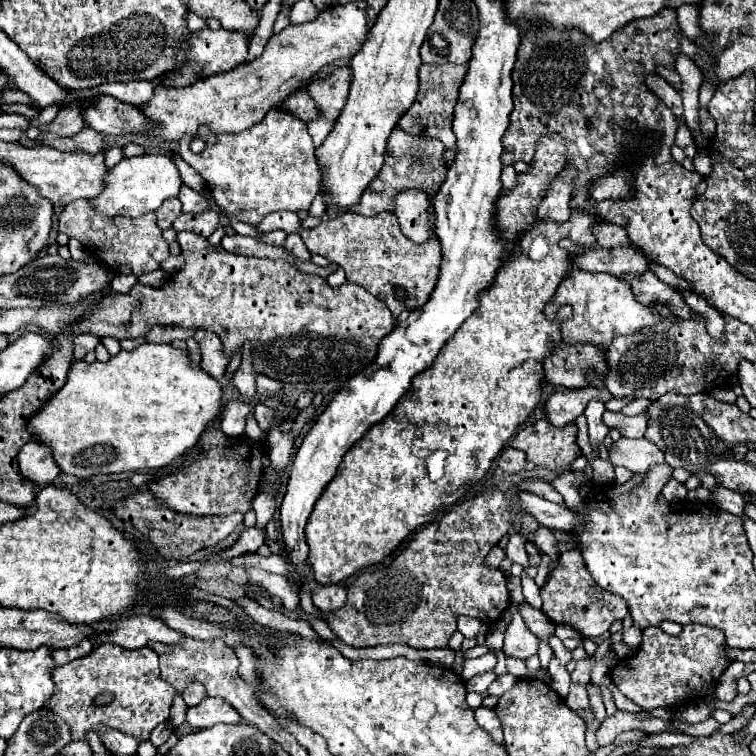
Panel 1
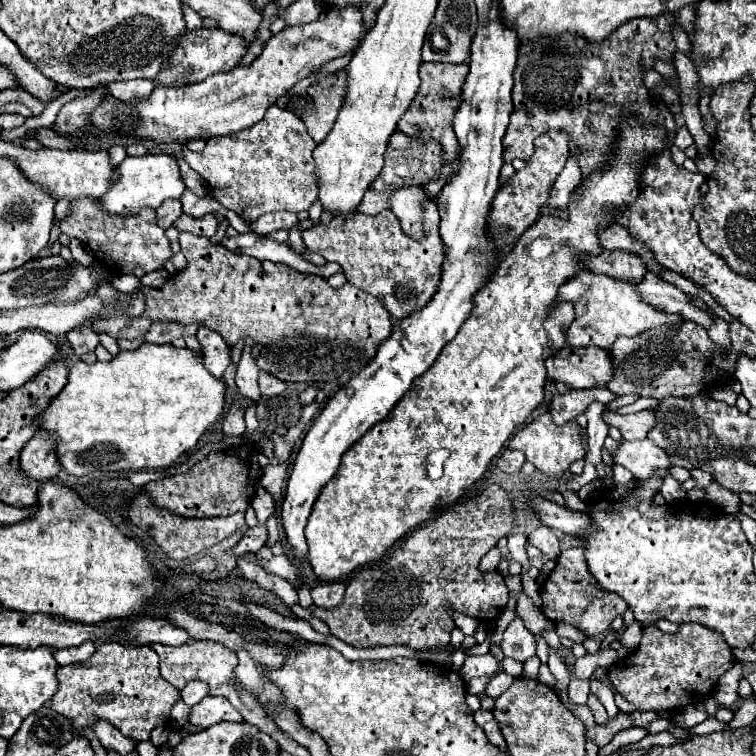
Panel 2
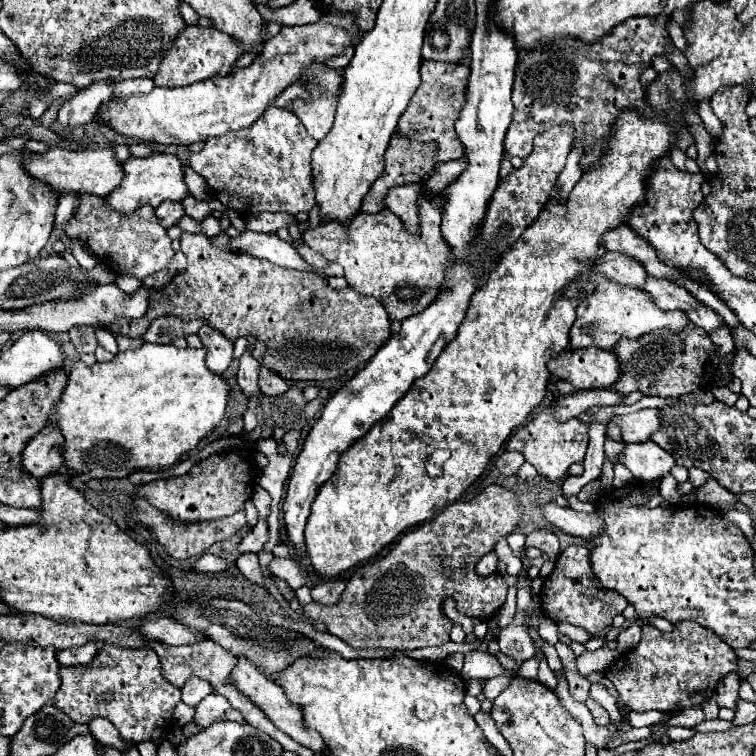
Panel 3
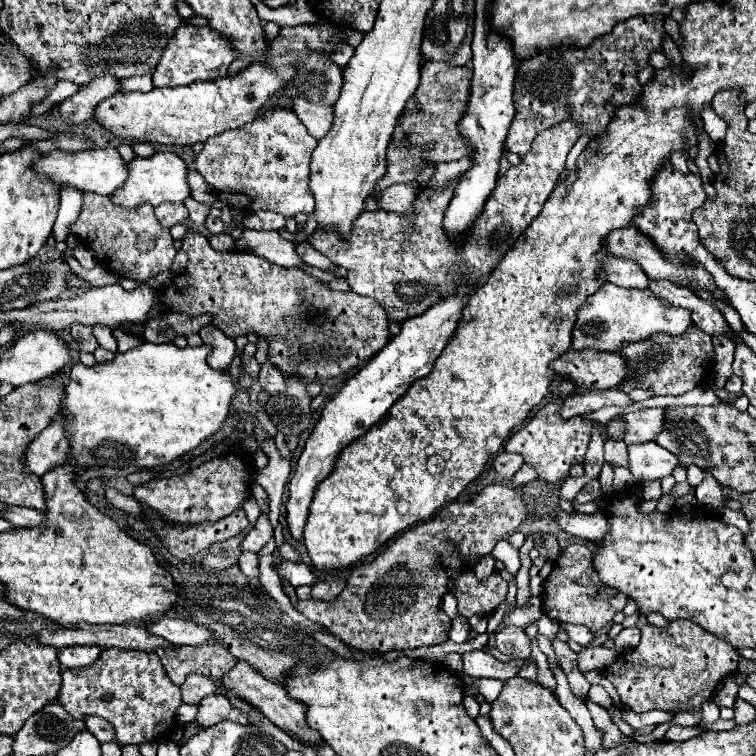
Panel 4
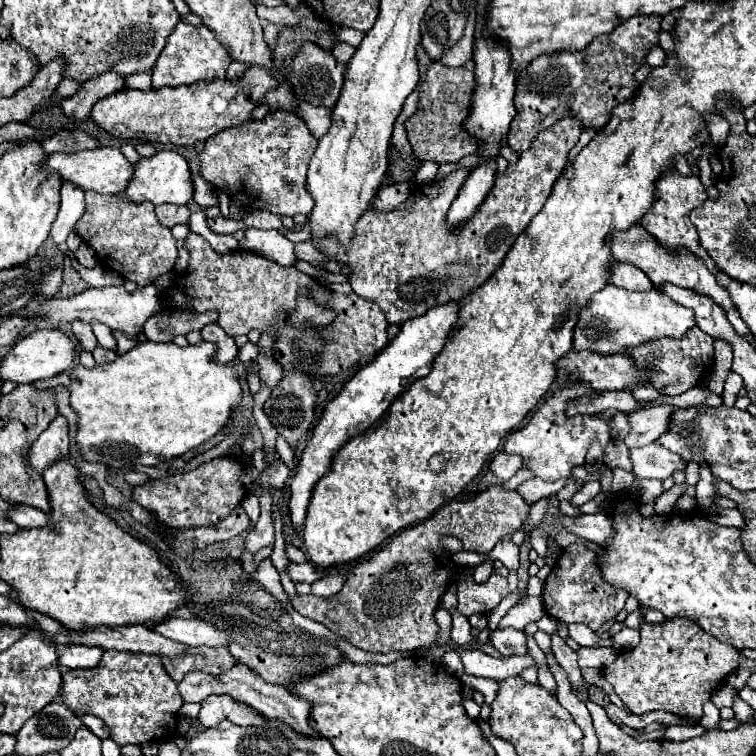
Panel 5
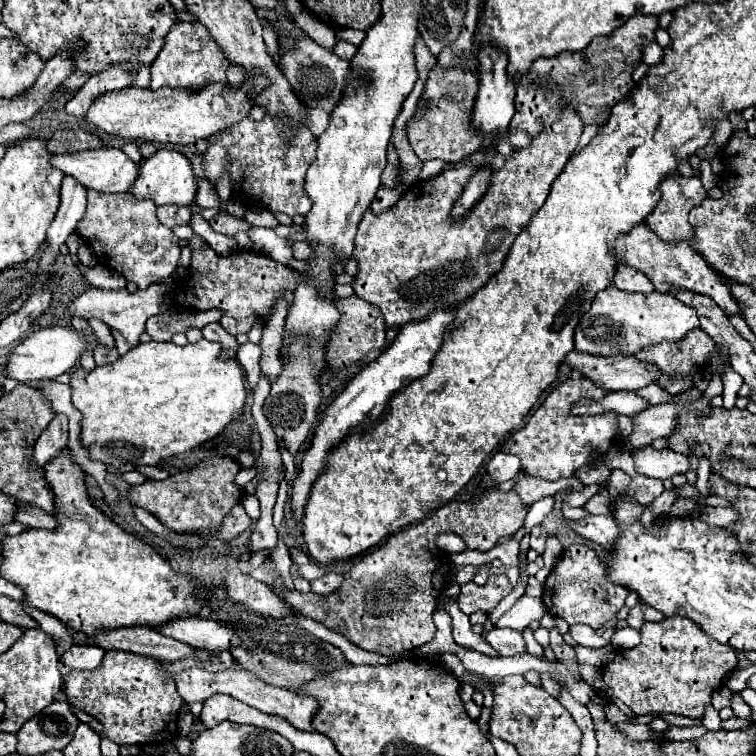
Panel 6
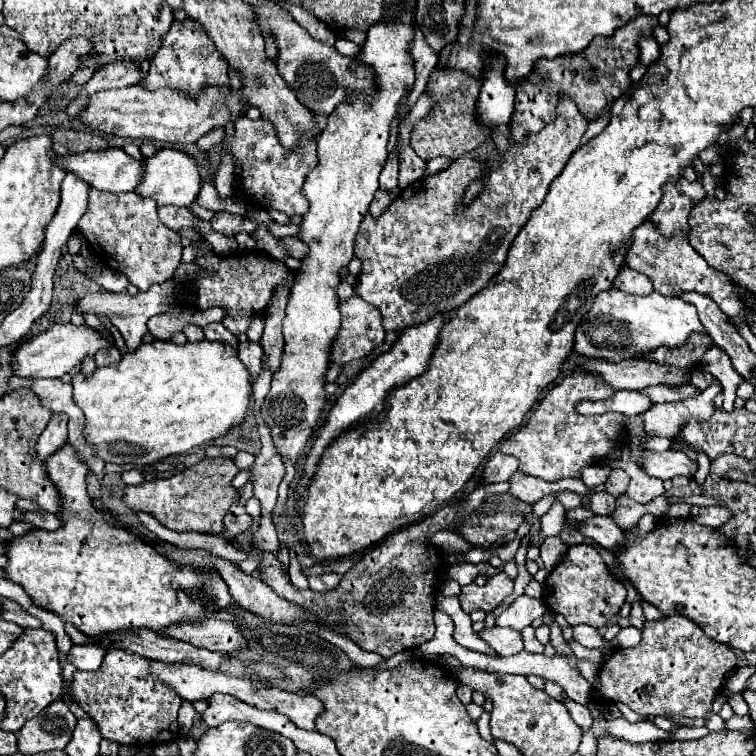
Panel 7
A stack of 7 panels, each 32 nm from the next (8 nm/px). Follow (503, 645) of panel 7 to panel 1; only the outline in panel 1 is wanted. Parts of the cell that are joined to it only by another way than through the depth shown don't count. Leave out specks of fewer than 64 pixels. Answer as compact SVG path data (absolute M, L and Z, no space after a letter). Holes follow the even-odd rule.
M516 606L510 608L512 610L512 622L508 624L506 632L504 632L504 646L502 652L510 658L518 658L518 660L528 660L530 656L534 656L538 652L538 638L526 628L522 616L518 614Z

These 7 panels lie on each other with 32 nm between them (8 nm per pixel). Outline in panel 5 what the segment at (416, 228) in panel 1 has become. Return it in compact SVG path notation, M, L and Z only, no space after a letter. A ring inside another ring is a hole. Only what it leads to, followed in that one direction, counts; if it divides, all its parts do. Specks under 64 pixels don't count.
M396 182L392 186L382 186L372 202L372 208L376 212L380 210L394 210L398 208L402 202L406 202L410 194L410 184L408 182Z

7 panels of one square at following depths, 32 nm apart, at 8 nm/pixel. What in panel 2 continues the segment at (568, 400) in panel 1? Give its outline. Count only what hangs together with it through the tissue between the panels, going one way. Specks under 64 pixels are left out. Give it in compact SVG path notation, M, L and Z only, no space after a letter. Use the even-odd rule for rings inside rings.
M588 388L588 390L572 390L566 394L556 394L550 404L550 412L556 424L564 424L568 420L574 420L578 414L582 414L588 404L600 402L608 406L616 400L616 394L612 394L608 388Z

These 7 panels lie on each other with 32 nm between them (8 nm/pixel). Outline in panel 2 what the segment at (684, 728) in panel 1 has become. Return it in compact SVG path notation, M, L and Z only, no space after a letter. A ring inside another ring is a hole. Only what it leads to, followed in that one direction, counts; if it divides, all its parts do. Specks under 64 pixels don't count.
M706 718L702 724L696 724L690 728L692 734L710 734L710 732L718 732L718 730L726 730L728 724L720 722L716 718Z

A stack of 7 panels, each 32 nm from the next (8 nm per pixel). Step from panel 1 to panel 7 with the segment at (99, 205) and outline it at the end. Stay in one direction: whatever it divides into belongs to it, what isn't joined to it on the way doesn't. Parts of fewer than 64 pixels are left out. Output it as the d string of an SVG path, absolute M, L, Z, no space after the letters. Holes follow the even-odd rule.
M162 148L152 158L146 160L144 178L136 188L136 192L146 198L154 198L158 206L168 206L168 204L188 206L200 194L200 188L202 188L202 178L200 178L200 168L196 164L196 158L176 148Z

